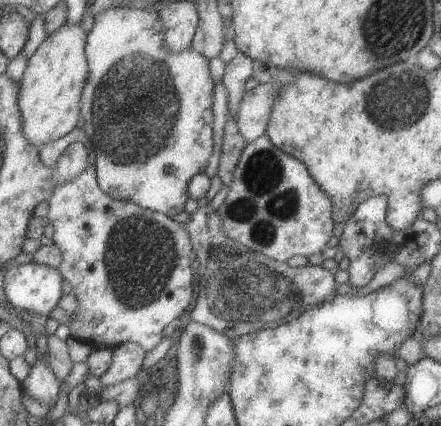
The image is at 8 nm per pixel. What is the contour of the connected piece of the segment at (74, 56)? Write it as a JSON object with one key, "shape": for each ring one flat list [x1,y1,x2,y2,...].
{"shape":[[66,22,54,34,48,35,28,59,21,79,20,108,26,138,38,149,70,134,80,122,82,95,90,72,86,52,88,35,80,24]]}

